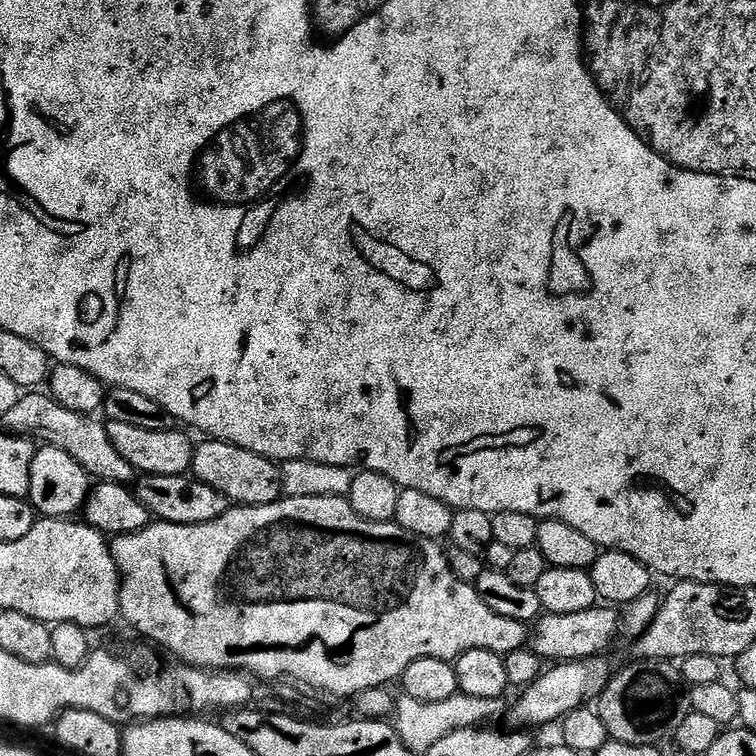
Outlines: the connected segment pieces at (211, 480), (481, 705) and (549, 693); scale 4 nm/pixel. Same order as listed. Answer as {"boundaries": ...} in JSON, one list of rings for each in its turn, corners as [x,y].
{"boundaries":[[[[204,438],[201,441],[193,447],[190,469],[197,480],[206,482],[206,486],[214,486],[214,490],[221,492],[236,506],[257,508],[281,499],[280,464],[275,459],[259,456],[225,440]]],[[[457,694],[446,698],[446,702],[418,702],[414,698],[404,696],[394,704],[394,727],[402,742],[408,745],[413,754],[427,754],[430,746],[441,738],[446,738],[454,730],[466,730],[487,725],[496,715],[503,713],[506,704],[503,699],[474,698]]],[[[604,658],[556,662],[549,668],[552,669],[549,672],[547,669],[533,684],[529,684],[517,695],[520,697],[517,698],[513,708],[511,705],[507,709],[509,729],[533,730],[532,728],[540,728],[543,724],[555,725],[574,709],[585,707],[600,697],[610,679],[608,664]]]]}

